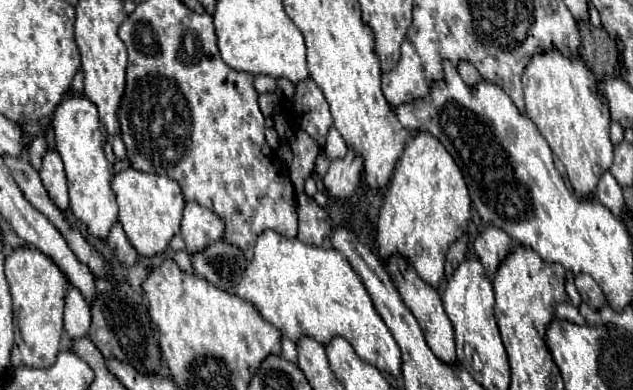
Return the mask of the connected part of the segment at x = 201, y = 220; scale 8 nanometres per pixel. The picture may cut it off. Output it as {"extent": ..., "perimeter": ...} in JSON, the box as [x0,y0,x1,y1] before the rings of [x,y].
{"extent":[180,203,222,255],"perimeter":[[[186,203],[180,233],[186,243],[186,251],[190,255],[196,255],[206,245],[222,239],[222,221],[218,221],[212,209],[206,209],[198,203]]]}

